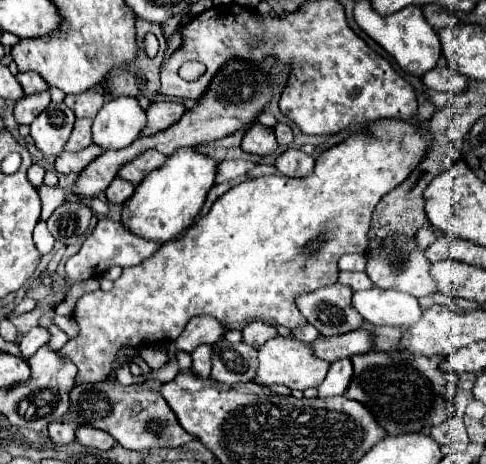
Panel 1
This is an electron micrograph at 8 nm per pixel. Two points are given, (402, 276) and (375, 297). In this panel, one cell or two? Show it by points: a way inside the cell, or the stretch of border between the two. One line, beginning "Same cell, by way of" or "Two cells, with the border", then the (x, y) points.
Two cells, with the border (373, 283), (377, 287), (381, 287), (381, 289), (402, 291), (404, 294), (409, 294), (413, 297), (425, 297), (425, 295), (435, 293), (435, 283)

